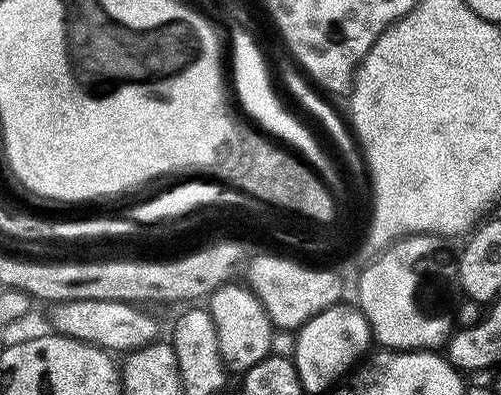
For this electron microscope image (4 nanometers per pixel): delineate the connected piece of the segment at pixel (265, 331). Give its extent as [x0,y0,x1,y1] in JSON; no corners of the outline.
[207,284,273,376]

